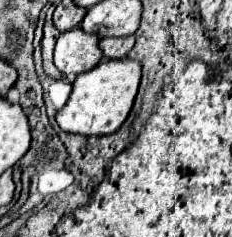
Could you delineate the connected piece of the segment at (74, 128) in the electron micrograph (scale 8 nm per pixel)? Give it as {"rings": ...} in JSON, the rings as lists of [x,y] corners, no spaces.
{"rings":[[[123,58],[123,60],[99,62],[93,70],[77,76],[67,104],[55,114],[57,124],[61,126],[61,130],[73,134],[85,134],[85,136],[113,134],[131,112],[139,80],[141,80],[141,62],[137,60]]]}

